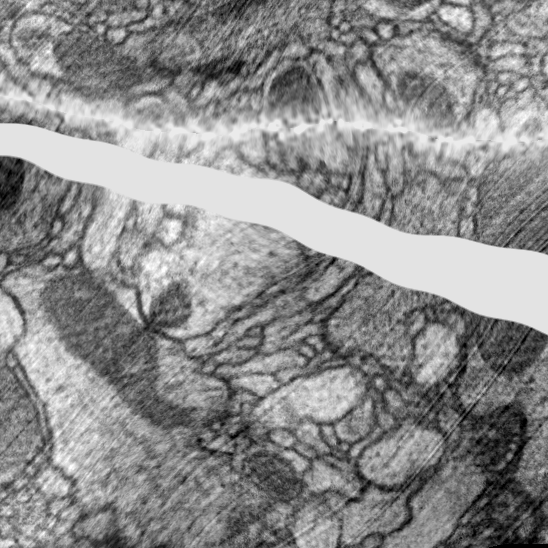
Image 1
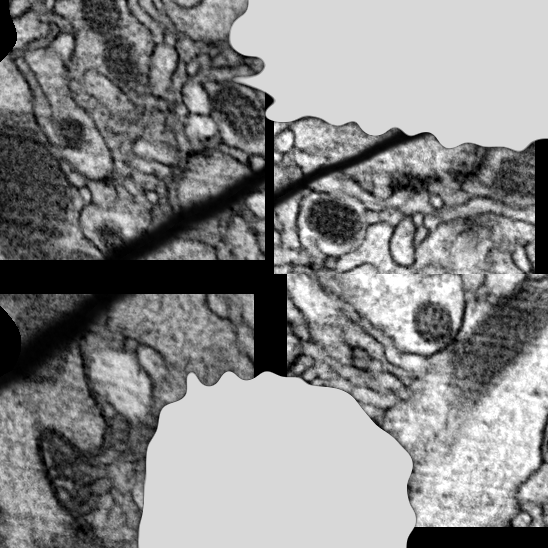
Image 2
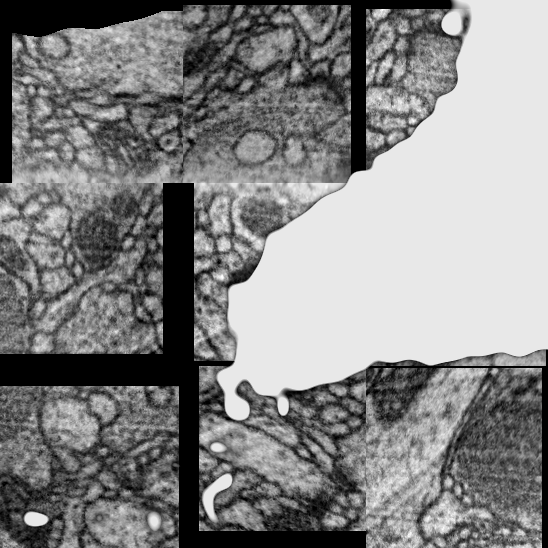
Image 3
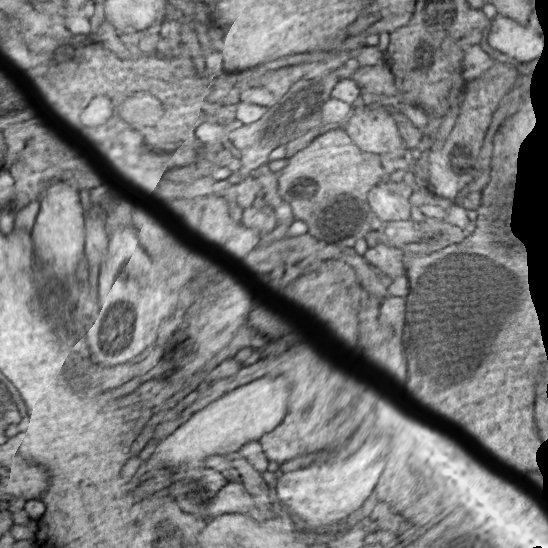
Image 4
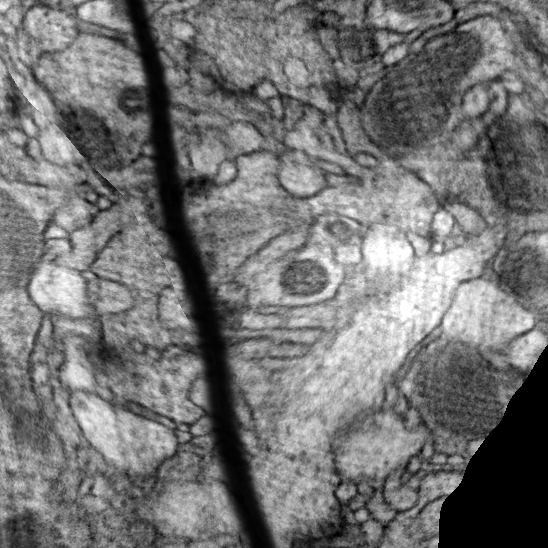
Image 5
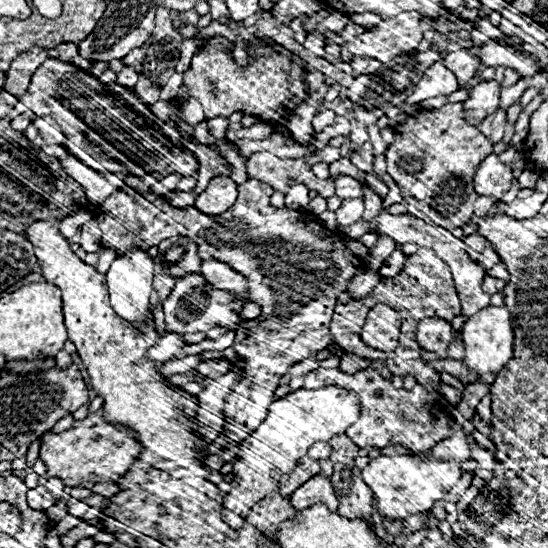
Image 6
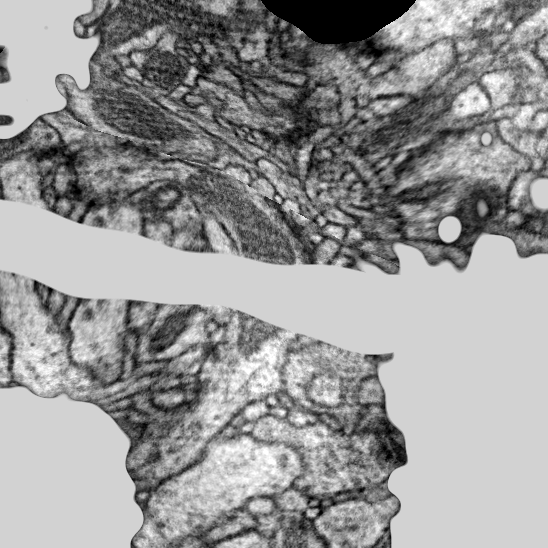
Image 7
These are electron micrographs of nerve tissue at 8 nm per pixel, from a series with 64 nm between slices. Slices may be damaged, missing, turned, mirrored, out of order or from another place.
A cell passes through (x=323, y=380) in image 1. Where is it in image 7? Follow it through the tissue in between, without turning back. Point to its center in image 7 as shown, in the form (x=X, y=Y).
(x=227, y=474)

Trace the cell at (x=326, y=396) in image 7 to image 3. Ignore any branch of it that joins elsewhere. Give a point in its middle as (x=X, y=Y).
(x=159, y=390)

